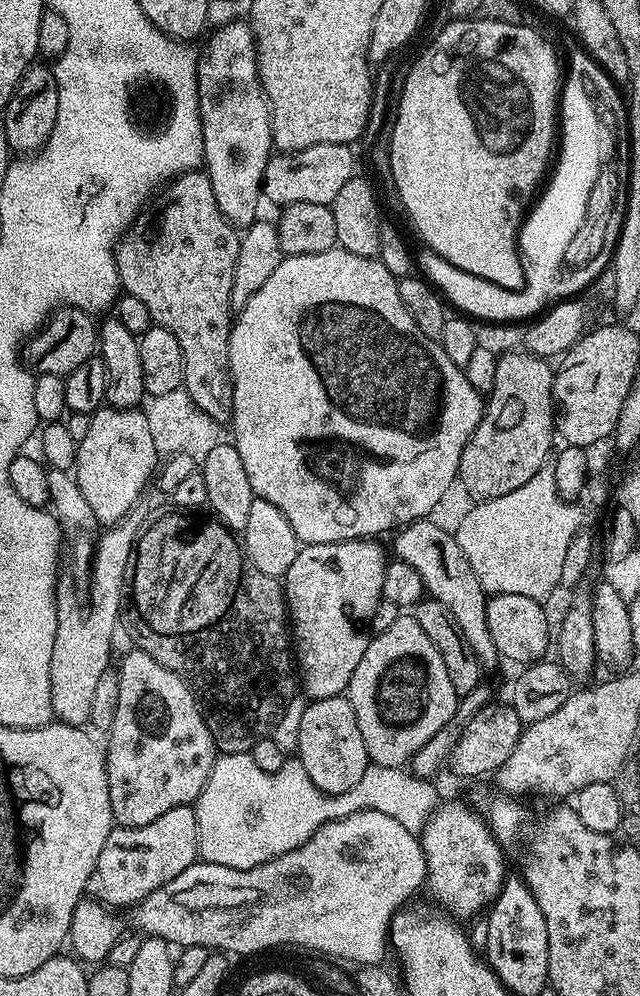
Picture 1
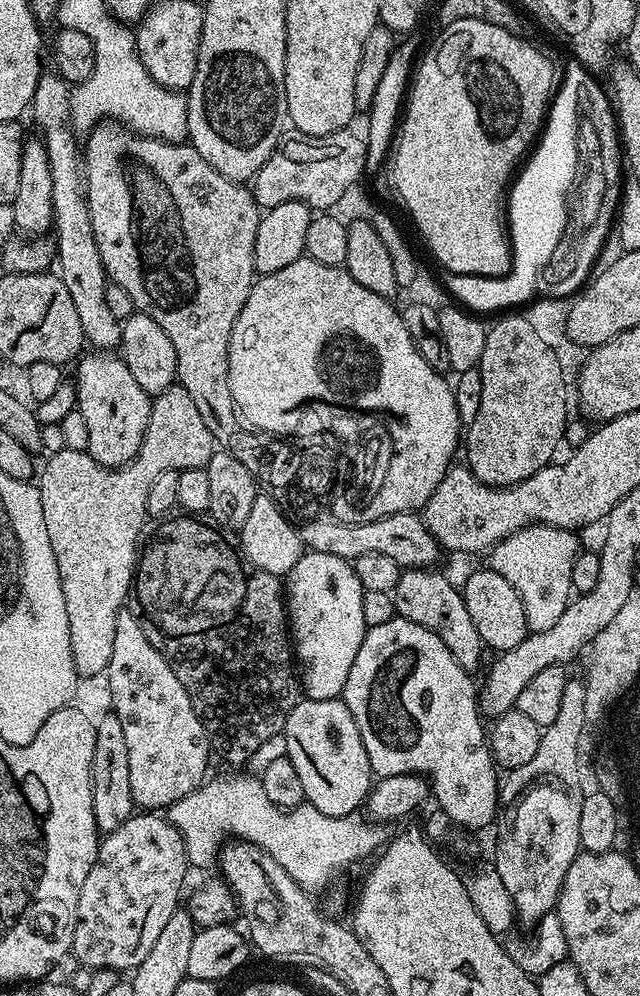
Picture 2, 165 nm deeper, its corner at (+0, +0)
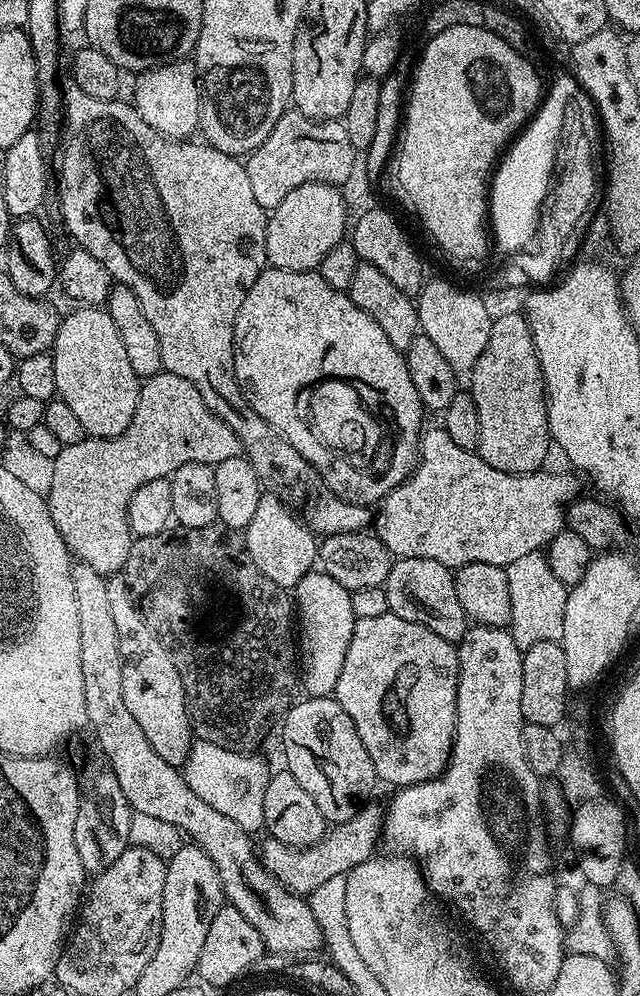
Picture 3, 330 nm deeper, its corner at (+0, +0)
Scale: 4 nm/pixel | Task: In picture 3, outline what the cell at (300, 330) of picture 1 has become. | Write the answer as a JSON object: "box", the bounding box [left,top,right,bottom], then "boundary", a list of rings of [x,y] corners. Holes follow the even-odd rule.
{"box":[234,266,426,489],"boundary":[[[271,266],[265,268],[262,274],[258,274],[258,282],[248,288],[234,326],[234,374],[246,402],[255,412],[262,414],[262,418],[266,418],[270,426],[282,429],[289,438],[295,437],[296,392],[300,389],[300,384],[308,384],[308,380],[316,380],[316,376],[324,376],[324,372],[336,372],[336,376],[352,376],[355,380],[362,381],[373,396],[392,400],[392,413],[400,440],[396,440],[394,478],[388,485],[392,489],[397,488],[416,471],[420,437],[425,427],[424,416],[426,417],[422,398],[418,398],[414,382],[410,382],[410,370],[404,361],[404,353],[391,345],[390,338],[382,334],[382,326],[378,326],[378,322],[374,322],[374,318],[370,318],[366,310],[354,306],[347,291],[330,286],[330,282],[326,282],[319,271],[295,272]]]}

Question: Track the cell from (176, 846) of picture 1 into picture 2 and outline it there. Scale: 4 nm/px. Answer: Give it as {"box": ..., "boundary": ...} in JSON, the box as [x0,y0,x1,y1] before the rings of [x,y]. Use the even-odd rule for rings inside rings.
{"box":[71,814,190,974],"boundary":[[[134,814],[118,830],[107,833],[101,839],[100,849],[86,882],[78,894],[76,925],[72,939],[71,955],[88,970],[112,968],[121,974],[131,973],[150,954],[158,933],[166,926],[166,921],[178,910],[180,891],[184,879],[190,873],[186,846],[182,834],[171,822],[160,814]]]}

